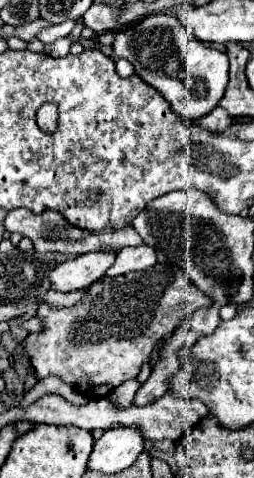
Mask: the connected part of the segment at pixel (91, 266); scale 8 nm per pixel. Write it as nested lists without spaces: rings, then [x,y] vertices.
[[[92,251],[78,255],[66,263],[60,263],[52,271],[52,289],[74,291],[86,289],[106,275],[116,261],[116,251]]]

